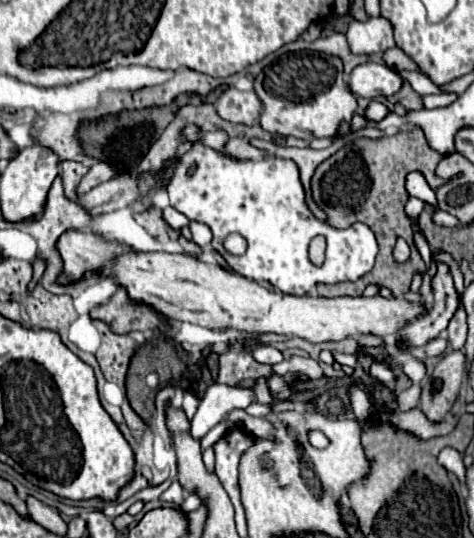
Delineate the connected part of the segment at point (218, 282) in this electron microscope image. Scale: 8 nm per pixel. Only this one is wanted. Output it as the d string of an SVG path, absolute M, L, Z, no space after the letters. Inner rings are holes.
M70 229L56 241L56 249L62 257L64 277L58 283L76 283L84 273L94 271L110 277L116 285L124 287L130 301L152 307L156 313L196 323L208 329L240 329L248 333L282 333L304 337L312 343L340 341L354 333L394 335L404 323L426 309L420 303L408 303L404 299L376 297L316 297L316 295L284 295L282 291L268 289L238 273L228 273L216 263L208 265L192 255L182 253L138 253L126 245L104 239L98 233L86 233Z

